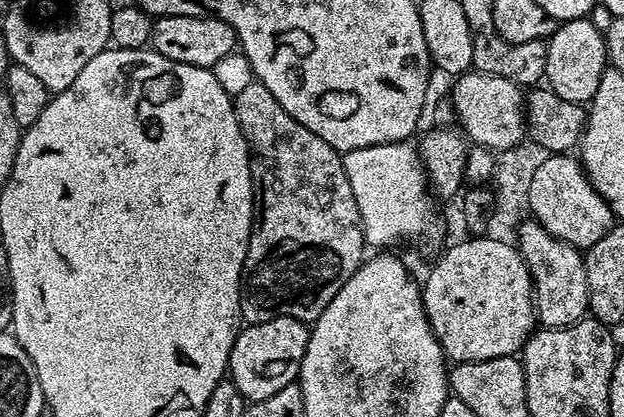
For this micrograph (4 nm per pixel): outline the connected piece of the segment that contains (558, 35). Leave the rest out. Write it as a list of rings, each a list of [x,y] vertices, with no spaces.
[[[592,18],[576,19],[560,24],[547,40],[547,69],[544,82],[563,101],[588,104],[595,97],[607,69],[605,37],[602,28],[596,27]]]

